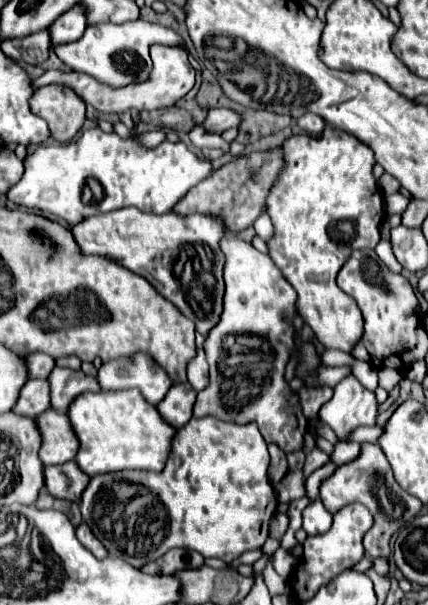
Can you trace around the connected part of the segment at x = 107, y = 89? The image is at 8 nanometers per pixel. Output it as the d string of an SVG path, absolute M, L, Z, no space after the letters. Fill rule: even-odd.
M153 44L149 48L150 57L153 61L153 69L149 78L145 82L139 84L131 84L131 86L121 86L121 88L113 88L109 84L101 84L95 78L83 74L83 72L57 72L57 70L47 70L43 72L39 78L31 80L33 90L47 86L47 84L65 84L71 90L75 90L87 104L91 104L93 108L97 108L99 112L107 112L107 114L121 114L125 110L159 110L159 108L169 108L175 102L179 102L195 84L195 70L189 64L187 52L183 46L163 46L163 44Z

